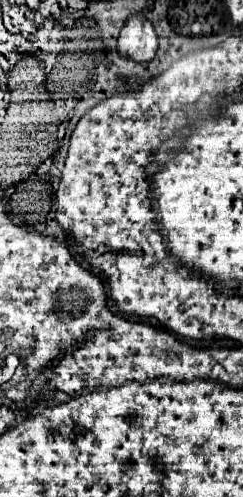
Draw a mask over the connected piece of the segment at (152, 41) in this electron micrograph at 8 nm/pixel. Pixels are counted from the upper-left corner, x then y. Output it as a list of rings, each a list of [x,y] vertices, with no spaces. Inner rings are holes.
[[[132,16],[120,32],[116,50],[134,62],[152,62],[158,50],[158,38],[152,24],[144,16]]]

